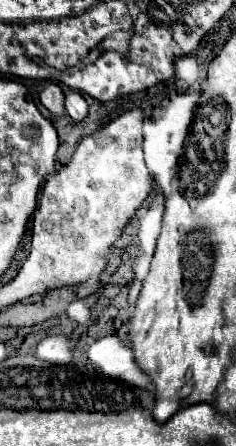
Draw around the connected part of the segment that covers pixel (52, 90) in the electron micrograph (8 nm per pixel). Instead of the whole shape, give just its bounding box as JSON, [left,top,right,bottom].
[40,83,64,115]

